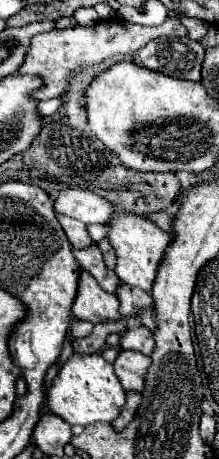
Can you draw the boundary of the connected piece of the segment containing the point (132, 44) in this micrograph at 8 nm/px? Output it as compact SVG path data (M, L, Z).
M108 19L108 21L100 21L92 27L68 27L62 31L48 31L48 33L38 33L32 37L28 53L24 57L24 63L18 69L18 75L32 75L32 77L40 77L44 87L38 91L32 91L30 97L32 99L52 99L52 97L60 97L62 91L68 85L70 75L84 67L84 65L92 65L92 63L100 63L110 55L116 53L126 53L132 55L134 51L138 51L140 47L144 47L148 41L156 39L156 37L168 37L168 35L176 35L176 37L184 37L186 29L180 25L178 19L166 19L162 25L158 27L142 27L142 25L132 25L132 23L122 23L118 19Z

